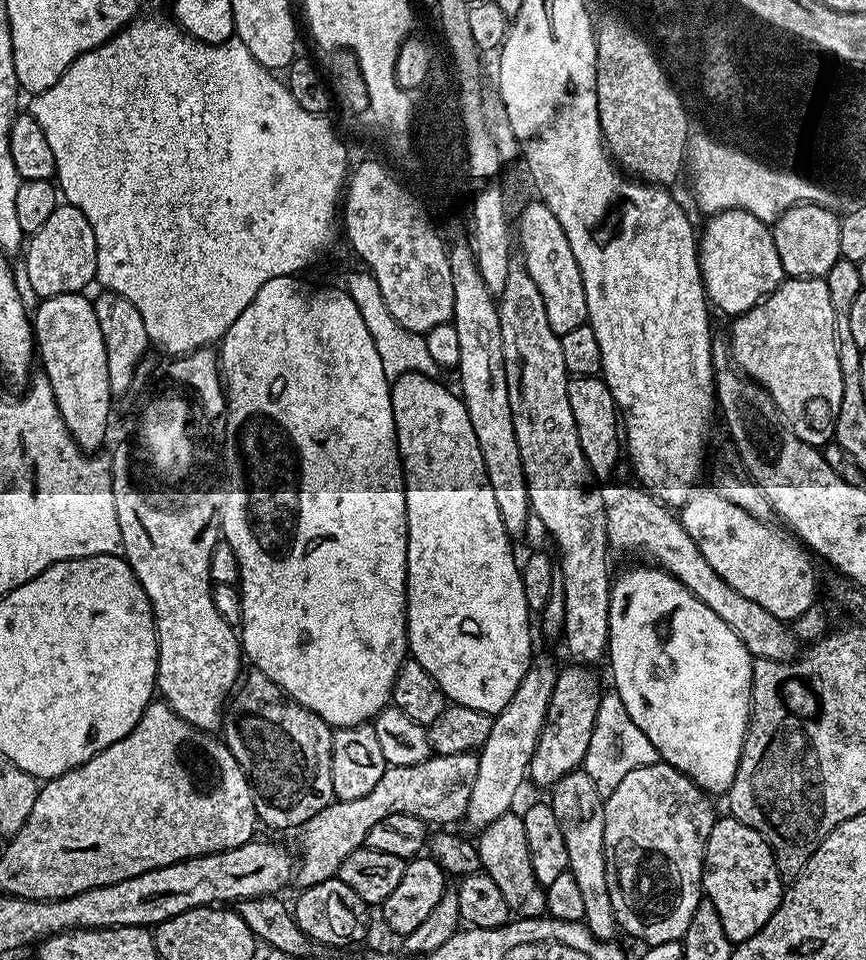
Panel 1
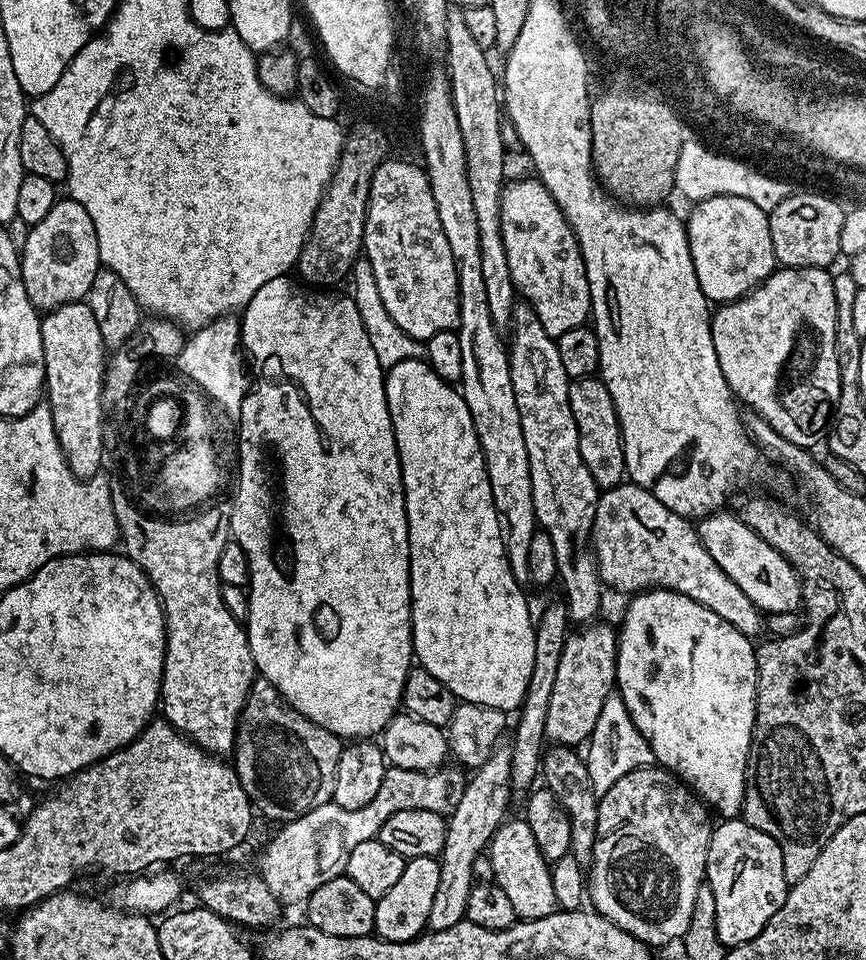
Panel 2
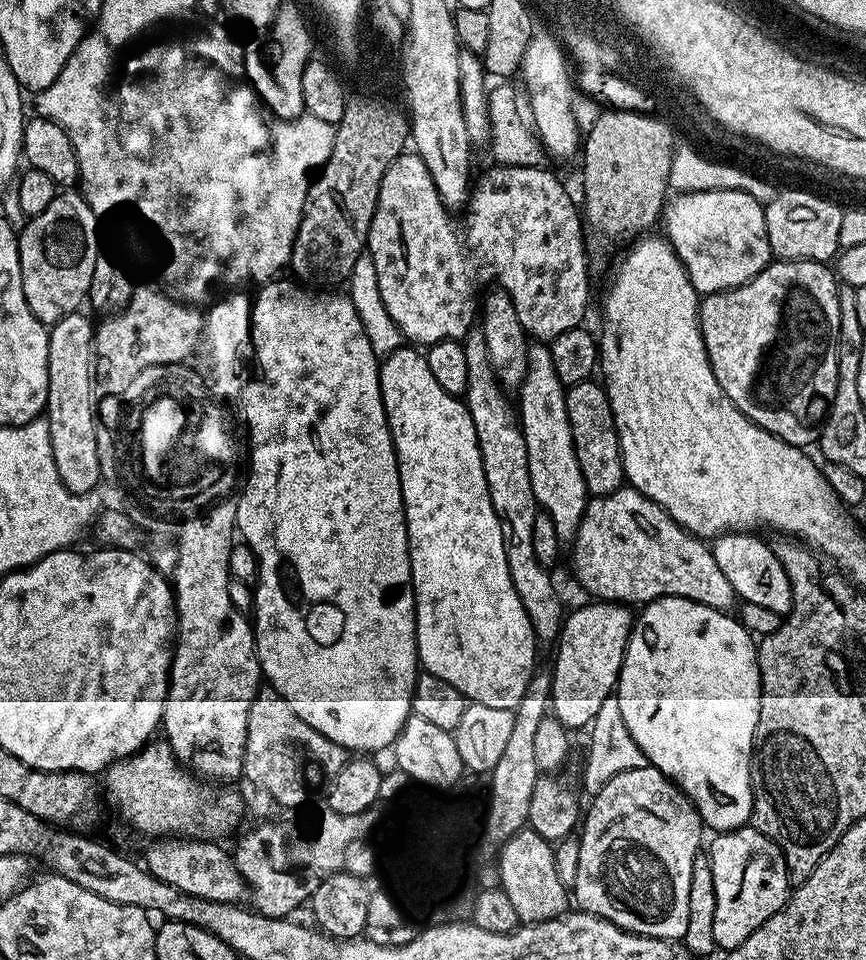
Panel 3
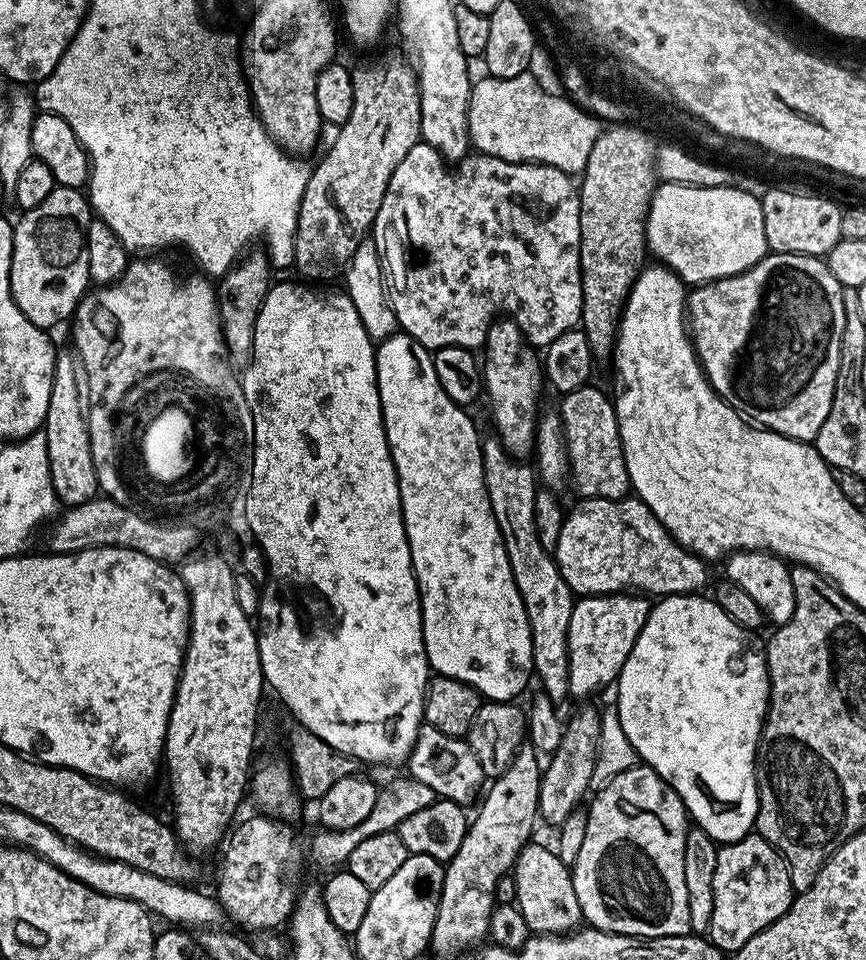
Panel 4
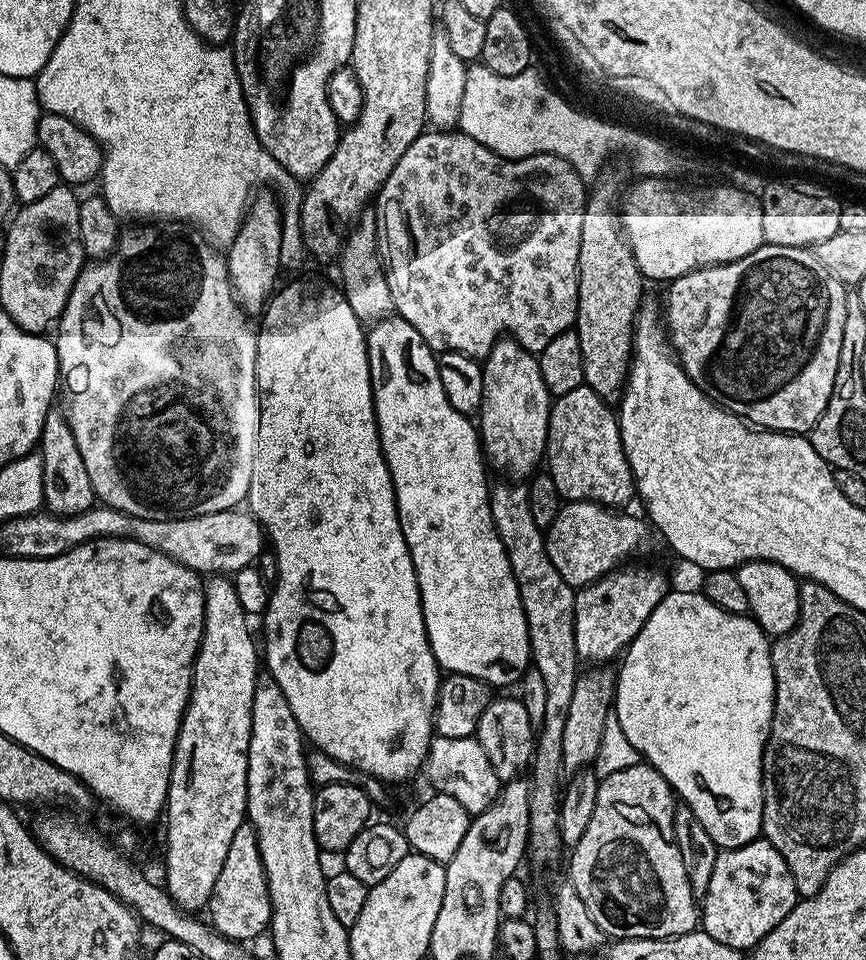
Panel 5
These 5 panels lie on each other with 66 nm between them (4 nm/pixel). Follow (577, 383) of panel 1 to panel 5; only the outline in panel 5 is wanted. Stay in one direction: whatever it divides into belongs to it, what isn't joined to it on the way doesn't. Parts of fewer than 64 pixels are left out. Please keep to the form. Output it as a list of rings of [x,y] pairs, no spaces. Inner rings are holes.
[[[585,382],[570,390],[570,394],[562,394],[551,401],[546,471],[554,478],[554,486],[558,486],[558,494],[565,501],[592,500],[595,504],[624,506],[627,505],[624,503],[634,496],[634,481],[622,446],[617,413],[613,409],[611,412],[603,399],[607,400],[597,389]]]

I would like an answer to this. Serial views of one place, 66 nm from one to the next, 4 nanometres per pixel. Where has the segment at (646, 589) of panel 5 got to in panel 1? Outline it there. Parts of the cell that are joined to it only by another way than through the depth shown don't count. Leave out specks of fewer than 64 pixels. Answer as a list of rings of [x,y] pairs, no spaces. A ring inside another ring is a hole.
[[[588,666],[561,667],[556,673],[554,694],[550,696],[550,706],[538,746],[530,758],[527,779],[536,784],[551,786],[557,784],[566,774],[584,763],[586,746],[590,746],[590,734],[594,734],[594,722],[598,718],[598,706],[602,695],[600,680]]]

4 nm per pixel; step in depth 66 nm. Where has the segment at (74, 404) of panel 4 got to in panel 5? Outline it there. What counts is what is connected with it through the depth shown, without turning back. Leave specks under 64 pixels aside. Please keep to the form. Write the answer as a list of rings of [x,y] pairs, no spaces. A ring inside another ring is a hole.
[[[49,411],[42,426],[38,441],[38,451],[44,457],[44,502],[43,507],[53,516],[73,516],[85,512],[96,503],[94,486],[90,486],[90,474],[86,474],[86,465],[82,462],[82,453],[74,434],[68,425],[68,417],[63,411]]]

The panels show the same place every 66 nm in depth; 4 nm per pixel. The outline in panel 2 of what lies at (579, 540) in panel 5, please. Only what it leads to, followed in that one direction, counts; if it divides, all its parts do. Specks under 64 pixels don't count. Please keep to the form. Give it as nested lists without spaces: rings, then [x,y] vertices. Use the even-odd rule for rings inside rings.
[[[631,482],[601,491],[592,527],[592,551],[596,569],[605,589],[627,594],[639,594],[654,588],[665,588],[682,594],[706,610],[714,610],[718,618],[730,622],[734,630],[749,638],[756,638],[765,627],[765,617],[746,594],[710,558],[697,525],[689,517],[674,514],[650,490]]]

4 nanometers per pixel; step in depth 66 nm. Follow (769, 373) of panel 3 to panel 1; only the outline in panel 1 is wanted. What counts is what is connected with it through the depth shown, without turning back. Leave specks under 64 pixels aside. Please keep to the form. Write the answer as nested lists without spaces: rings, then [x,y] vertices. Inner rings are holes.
[[[819,276],[786,278],[762,302],[731,321],[730,351],[745,376],[761,384],[772,395],[785,424],[802,442],[823,449],[836,435],[836,419],[842,406],[842,370],[838,366],[834,302],[830,302],[827,279]]]

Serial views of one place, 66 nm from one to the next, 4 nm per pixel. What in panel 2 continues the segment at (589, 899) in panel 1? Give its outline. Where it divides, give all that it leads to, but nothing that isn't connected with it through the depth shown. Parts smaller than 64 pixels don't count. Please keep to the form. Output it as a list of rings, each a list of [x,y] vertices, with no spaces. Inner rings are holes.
[[[552,746],[542,756],[542,780],[548,789],[558,798],[564,813],[570,818],[570,842],[572,843],[571,855],[578,858],[578,862],[585,866],[592,863],[594,838],[598,830],[598,806],[600,801],[594,786],[590,782],[590,770],[585,757],[580,756],[575,747]]]

